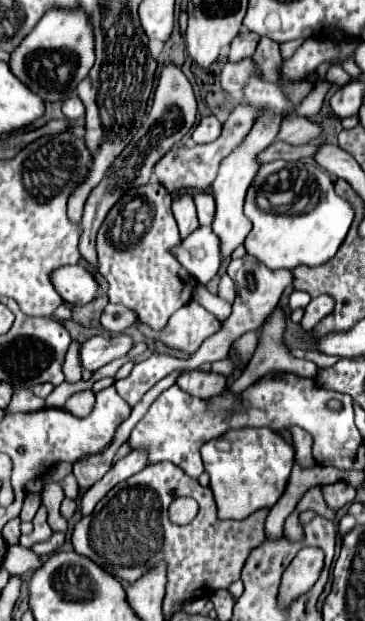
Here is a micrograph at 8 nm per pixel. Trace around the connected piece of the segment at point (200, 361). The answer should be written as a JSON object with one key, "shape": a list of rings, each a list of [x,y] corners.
{"shape":[[[244,255],[242,259],[232,259],[230,265],[228,265],[228,275],[232,277],[232,281],[236,285],[236,301],[232,305],[232,315],[222,323],[220,331],[216,335],[212,335],[210,339],[206,339],[202,343],[202,347],[190,359],[184,359],[186,361],[184,371],[186,369],[200,369],[200,367],[206,367],[214,361],[226,359],[228,351],[230,351],[230,343],[234,343],[240,335],[244,335],[248,331],[260,329],[264,325],[266,317],[278,305],[282,291],[286,287],[290,287],[292,281],[294,281],[292,271],[282,271],[282,269],[272,271],[272,269],[268,269],[266,265],[262,265],[258,259],[254,259],[250,255]]]}

